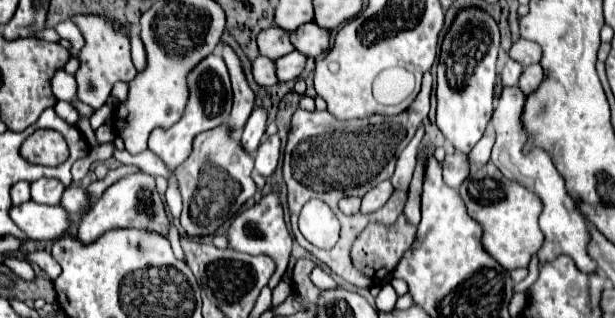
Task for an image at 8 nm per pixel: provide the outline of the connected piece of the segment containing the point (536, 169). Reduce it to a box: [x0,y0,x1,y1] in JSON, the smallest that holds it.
[491,86,599,274]

